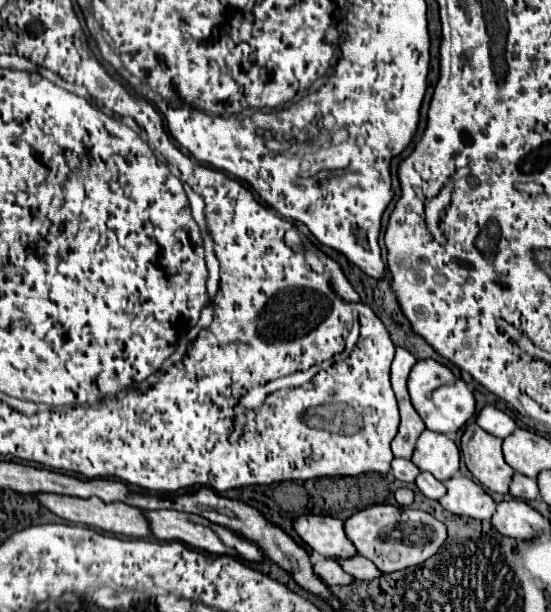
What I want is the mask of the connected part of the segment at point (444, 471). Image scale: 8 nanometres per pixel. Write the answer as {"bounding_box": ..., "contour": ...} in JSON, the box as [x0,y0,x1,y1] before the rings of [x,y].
{"bounding_box":[412,430,460,482],"contour":[[[424,430],[416,442],[412,462],[420,470],[428,470],[440,482],[446,482],[458,472],[460,450],[448,436]]]}

